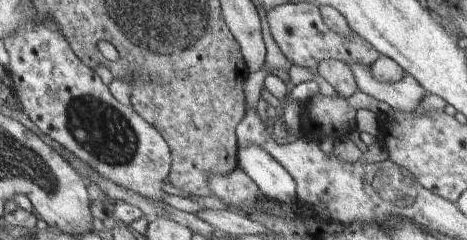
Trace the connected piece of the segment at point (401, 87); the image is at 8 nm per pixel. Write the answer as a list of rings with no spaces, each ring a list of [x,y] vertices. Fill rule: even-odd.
[[[350,65],[358,88],[374,96],[379,101],[387,102],[394,111],[410,113],[419,108],[420,102],[427,95],[422,85],[411,74],[406,74],[395,83],[375,79],[370,67]]]

